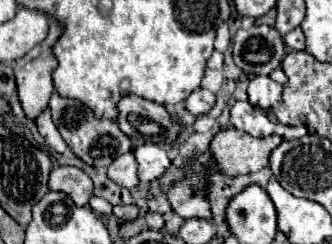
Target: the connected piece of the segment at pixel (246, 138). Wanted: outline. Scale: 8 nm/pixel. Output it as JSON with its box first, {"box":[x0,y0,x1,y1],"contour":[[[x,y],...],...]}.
{"box":[208,127,282,177],"contour":[[[228,127],[212,139],[208,153],[224,175],[236,177],[266,167],[270,153],[280,145],[280,141],[282,137],[278,135],[254,139],[244,131]]]}

